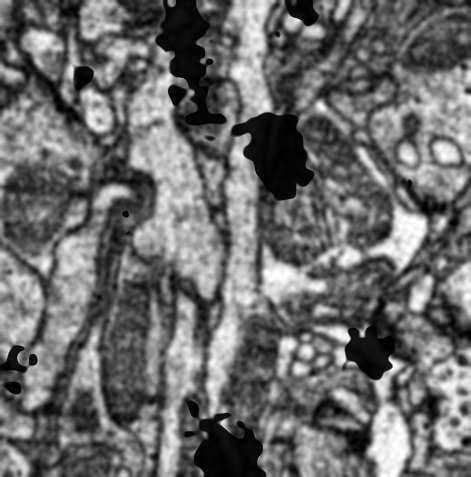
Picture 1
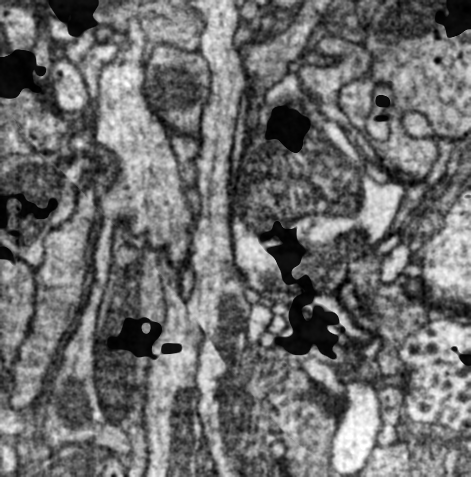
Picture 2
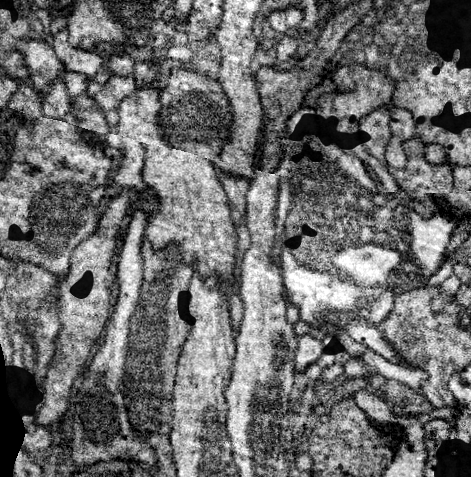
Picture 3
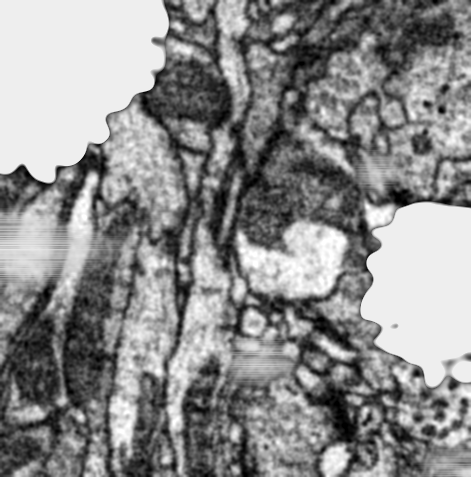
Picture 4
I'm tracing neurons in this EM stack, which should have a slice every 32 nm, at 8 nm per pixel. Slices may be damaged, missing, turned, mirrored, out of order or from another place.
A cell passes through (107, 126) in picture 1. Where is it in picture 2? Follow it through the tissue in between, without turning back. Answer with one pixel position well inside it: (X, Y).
(71, 95)

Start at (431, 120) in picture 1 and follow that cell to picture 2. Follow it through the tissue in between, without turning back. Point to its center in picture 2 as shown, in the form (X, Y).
(430, 41)

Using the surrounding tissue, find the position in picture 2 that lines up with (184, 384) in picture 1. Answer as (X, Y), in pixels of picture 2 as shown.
(175, 378)

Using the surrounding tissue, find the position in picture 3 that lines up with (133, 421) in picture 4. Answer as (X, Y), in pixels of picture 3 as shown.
(197, 454)

